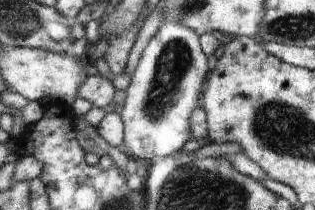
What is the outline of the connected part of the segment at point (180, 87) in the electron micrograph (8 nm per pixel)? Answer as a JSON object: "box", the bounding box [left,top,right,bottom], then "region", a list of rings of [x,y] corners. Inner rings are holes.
{"box":[121,19,207,162],"region":[[[163,19],[159,30],[145,46],[135,72],[130,76],[121,119],[124,123],[124,146],[126,154],[133,159],[151,162],[157,157],[169,157],[181,151],[191,138],[189,116],[192,116],[201,84],[205,80],[207,56],[201,52],[197,34],[181,24]]]}

